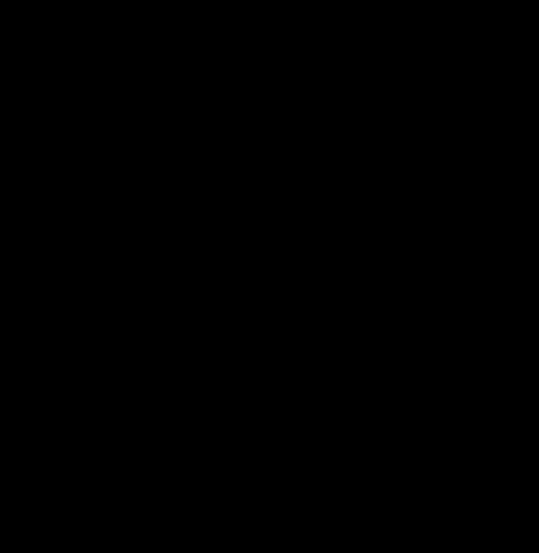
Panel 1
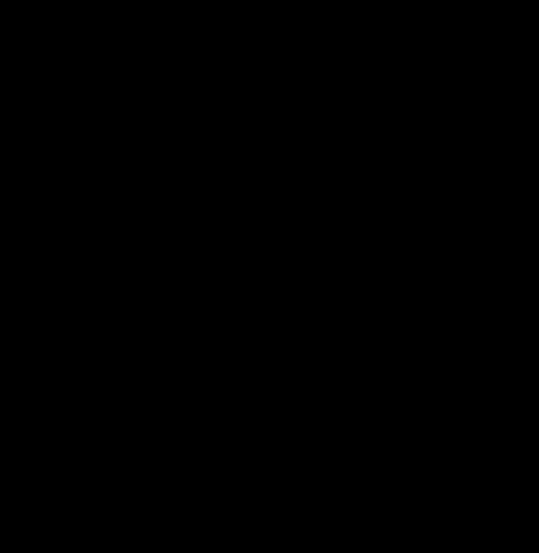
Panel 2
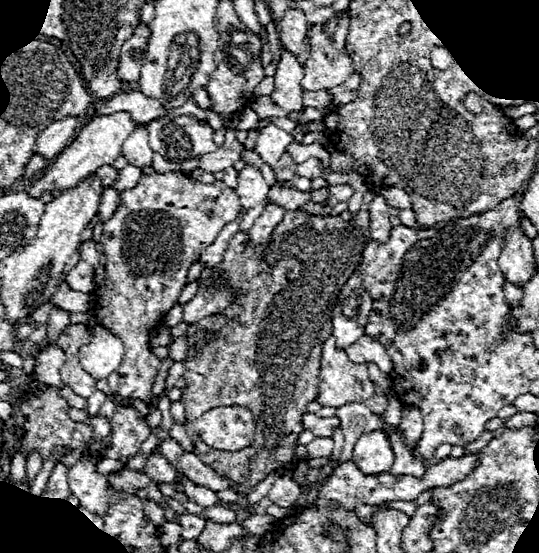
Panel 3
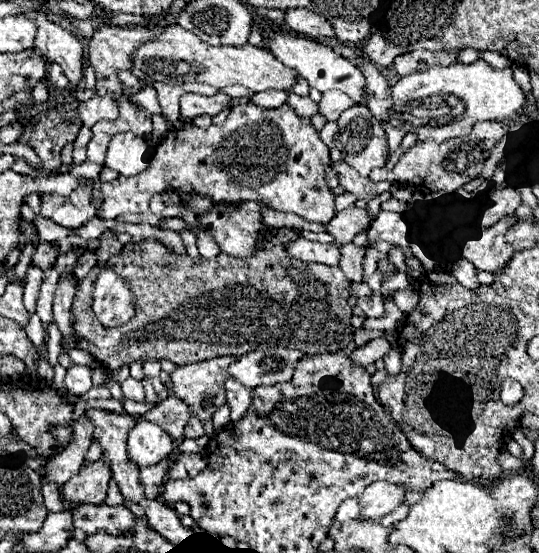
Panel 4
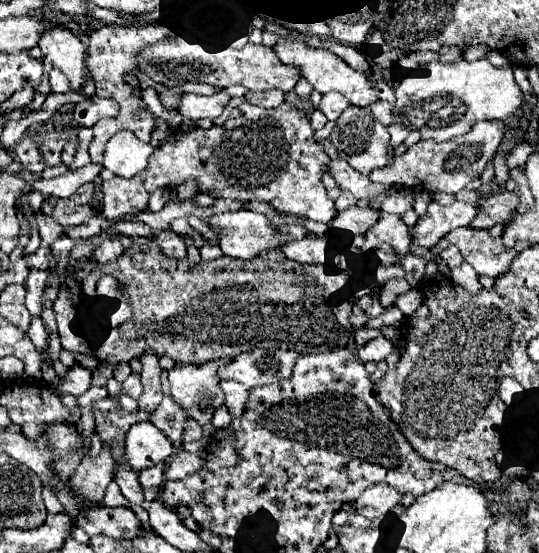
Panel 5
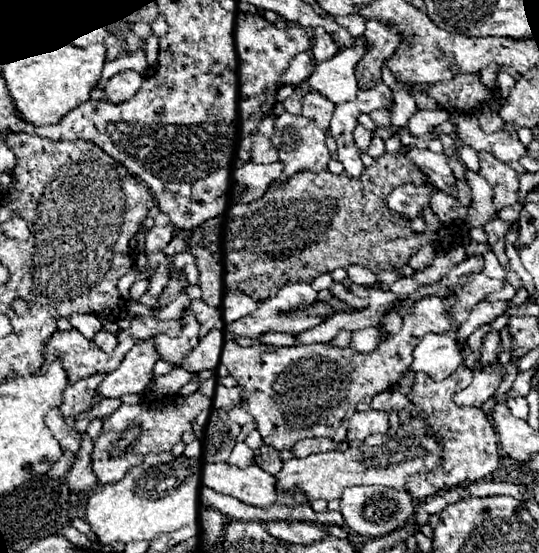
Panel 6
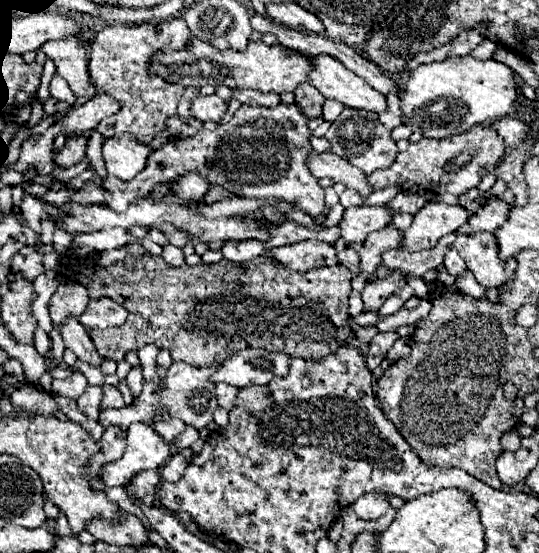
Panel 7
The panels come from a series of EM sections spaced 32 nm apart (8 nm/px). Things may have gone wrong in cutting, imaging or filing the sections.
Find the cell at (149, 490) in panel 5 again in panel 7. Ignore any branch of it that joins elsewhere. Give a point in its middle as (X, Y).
(143, 489)

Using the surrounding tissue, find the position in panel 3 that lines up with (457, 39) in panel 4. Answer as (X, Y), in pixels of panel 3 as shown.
(127, 10)

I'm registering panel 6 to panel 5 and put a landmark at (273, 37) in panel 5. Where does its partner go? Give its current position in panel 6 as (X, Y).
(316, 508)

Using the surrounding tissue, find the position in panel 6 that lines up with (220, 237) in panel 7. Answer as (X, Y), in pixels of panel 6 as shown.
(319, 301)

